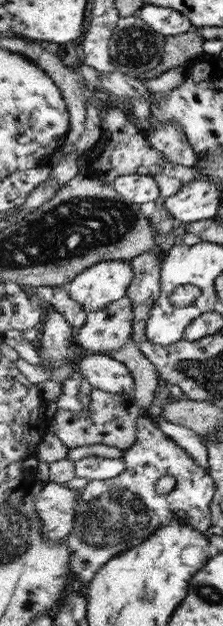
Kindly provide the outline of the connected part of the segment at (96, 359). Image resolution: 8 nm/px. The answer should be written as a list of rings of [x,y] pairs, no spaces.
[[[91,354],[78,361],[78,374],[87,379],[92,389],[134,396],[136,379],[128,366],[110,354]]]

